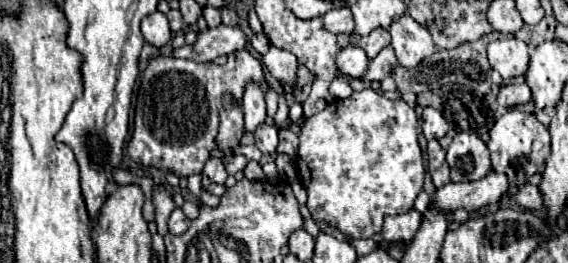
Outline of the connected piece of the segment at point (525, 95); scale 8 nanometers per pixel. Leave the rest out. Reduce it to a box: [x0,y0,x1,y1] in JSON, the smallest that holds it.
[497,84,531,108]

